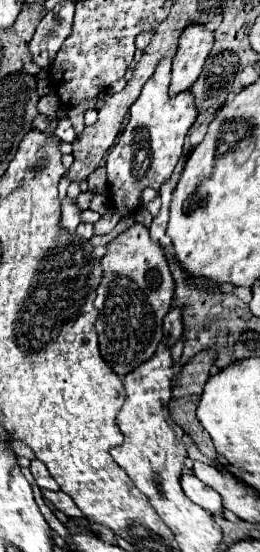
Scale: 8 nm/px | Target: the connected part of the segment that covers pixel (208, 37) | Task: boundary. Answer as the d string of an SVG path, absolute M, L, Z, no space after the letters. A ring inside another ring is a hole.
M190 24L182 36L178 52L172 60L172 82L170 82L170 96L188 90L194 80L200 76L204 68L204 60L210 54L214 44L214 32L206 30L204 24Z

